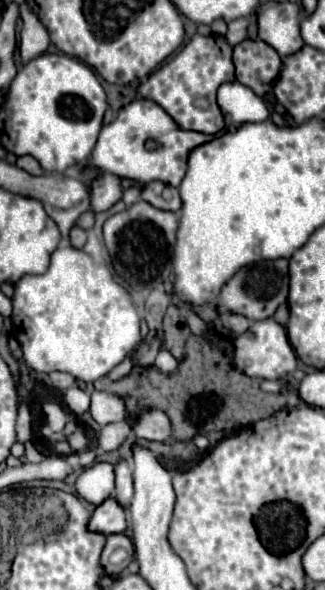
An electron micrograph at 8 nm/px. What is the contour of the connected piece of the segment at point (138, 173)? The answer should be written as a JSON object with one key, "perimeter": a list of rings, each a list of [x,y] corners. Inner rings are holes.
{"perimeter":[[[134,100],[126,108],[122,108],[116,116],[116,120],[108,126],[102,128],[98,144],[92,152],[90,166],[96,166],[100,170],[112,172],[118,178],[134,178],[144,184],[160,180],[168,186],[180,186],[184,174],[186,174],[186,164],[188,164],[188,154],[210,142],[212,136],[206,134],[196,134],[190,130],[180,130],[160,106],[156,106],[152,100]],[[152,138],[162,144],[158,150],[146,150],[144,142]]]}

